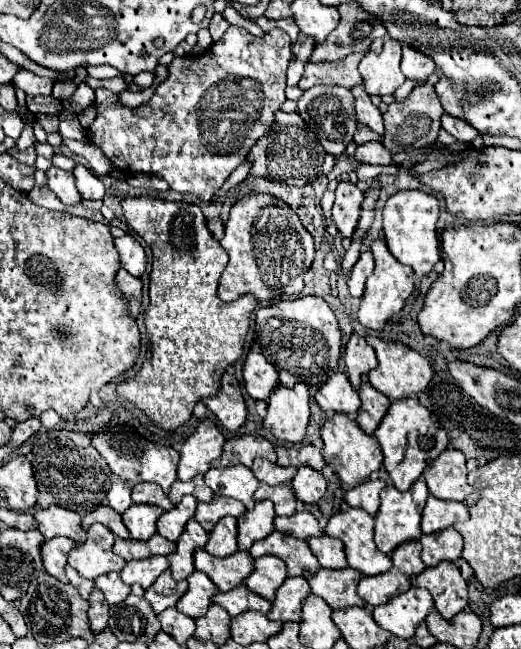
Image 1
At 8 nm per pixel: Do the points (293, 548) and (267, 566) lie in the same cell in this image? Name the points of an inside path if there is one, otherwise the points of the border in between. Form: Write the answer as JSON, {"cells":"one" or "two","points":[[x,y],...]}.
{"cells":"two","points":[[253,560],[259,559],[264,555],[276,556],[284,561],[289,576]]}

